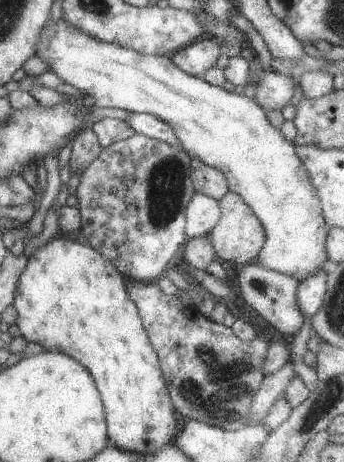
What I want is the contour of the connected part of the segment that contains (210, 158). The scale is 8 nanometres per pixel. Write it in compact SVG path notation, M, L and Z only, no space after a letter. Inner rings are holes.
M62 18L57 23L46 22L34 55L47 63L50 71L59 79L91 96L96 107L117 107L166 121L175 132L177 143L185 151L193 153L205 165L221 171L228 191L241 197L263 228L264 242L257 252L255 263L262 268L294 277L298 282L322 269L327 259L324 241L328 229L321 215L317 192L295 153L295 145L285 139L277 128L269 125L265 112L253 98L209 85L197 76L187 75L173 65L168 56L140 54L129 48L95 40L88 35L88 31L81 32Z

